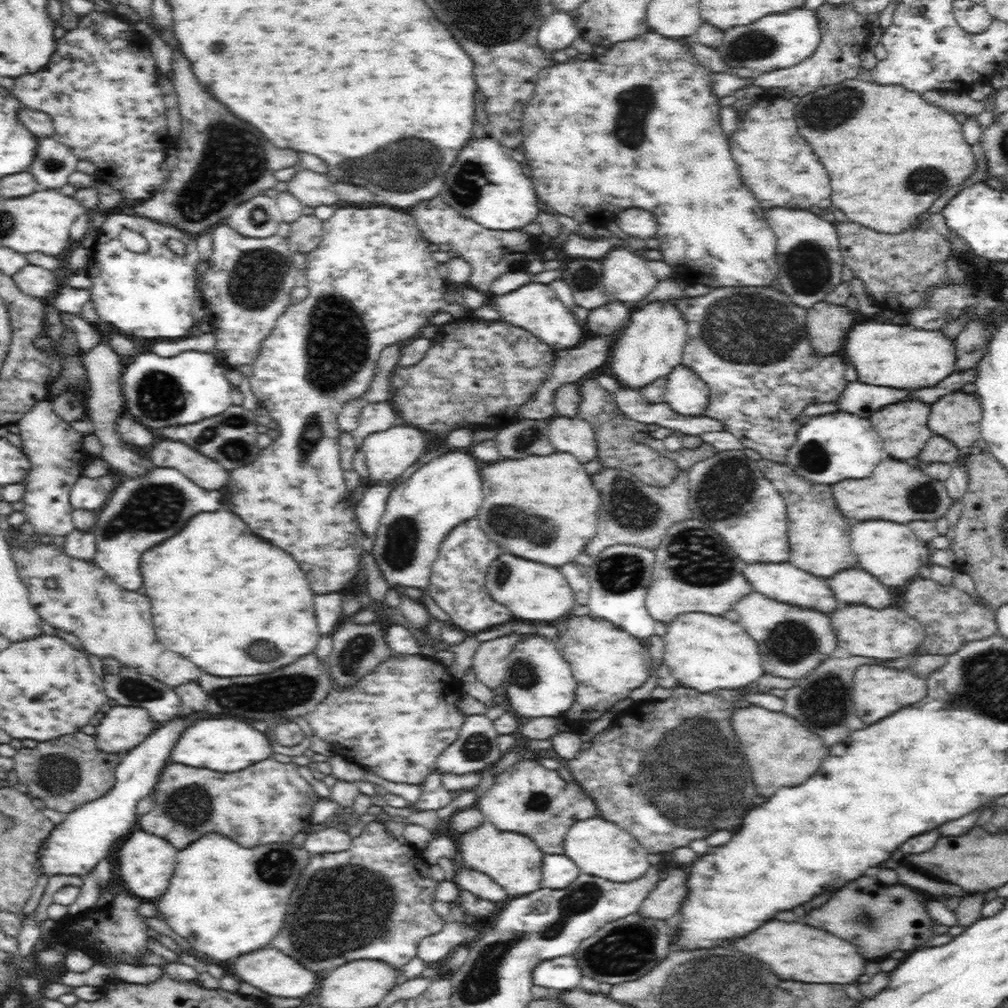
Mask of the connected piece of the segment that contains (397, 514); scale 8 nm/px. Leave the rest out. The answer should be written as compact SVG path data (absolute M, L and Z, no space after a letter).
M458 450L454 454L448 452L436 457L416 470L406 481L394 486L386 496L385 510L380 517L376 540L374 540L374 547L371 551L374 563L380 569L390 588L396 588L396 586L418 588L422 594L420 601L428 609L428 613L433 618L453 627L456 627L456 624L451 620L451 616L430 598L430 577L444 539L459 524L474 519L480 514L483 492L479 470L476 459L467 450Z

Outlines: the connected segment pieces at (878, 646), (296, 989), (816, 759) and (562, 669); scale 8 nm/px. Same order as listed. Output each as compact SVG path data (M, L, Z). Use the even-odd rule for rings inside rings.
M846 606L840 612L832 614L830 618L836 630L838 642L840 642L839 646L842 646L852 656L898 660L906 654L912 654L925 641L924 626L915 618L910 618L906 612L900 612L898 608L872 610L868 606ZM902 624L904 624L904 638L902 638Z
M265 948L255 953L244 954L243 957L231 961L232 972L240 981L248 982L250 986L262 990L266 996L276 998L306 998L316 990L316 974L300 966L296 960L284 953L278 952L275 948Z
M762 706L733 708L730 724L734 734L740 740L740 746L750 762L754 782L762 796L772 796L780 788L800 786L808 780L820 766L820 762L828 756L828 748L824 748L822 738L812 734L806 726L802 726L796 718L784 712L772 712Z
M534 634L519 637L512 644L512 650L508 654L508 671L506 675L506 686L503 694L509 700L509 706L512 712L518 715L520 719L528 718L528 716L562 716L563 712L572 706L573 695L576 691L577 682L571 671L567 659L563 657L563 653L556 646L554 640L542 638Z

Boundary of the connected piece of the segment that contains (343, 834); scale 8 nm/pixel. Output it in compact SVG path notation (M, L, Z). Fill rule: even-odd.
M328 827L317 833L311 833L304 840L302 848L312 855L336 854L347 851L353 838L346 831Z

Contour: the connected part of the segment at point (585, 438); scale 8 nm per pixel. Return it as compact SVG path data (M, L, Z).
M555 415L549 418L547 437L558 453L570 453L580 464L597 459L595 429L580 417Z

